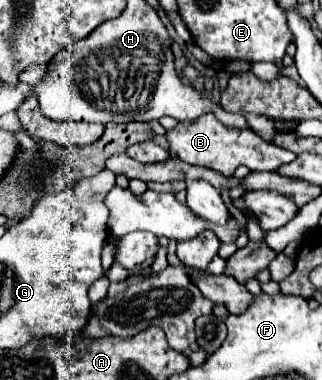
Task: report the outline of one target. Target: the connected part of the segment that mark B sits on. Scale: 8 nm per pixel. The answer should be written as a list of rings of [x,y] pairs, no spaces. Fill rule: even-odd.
[[[206,113],[196,121],[180,121],[172,131],[166,133],[166,139],[170,141],[170,149],[182,161],[214,169],[226,177],[232,177],[240,165],[246,165],[250,171],[278,171],[278,167],[296,159],[292,151],[266,143],[260,135],[254,135],[254,131],[250,129],[222,125],[212,113]]]

